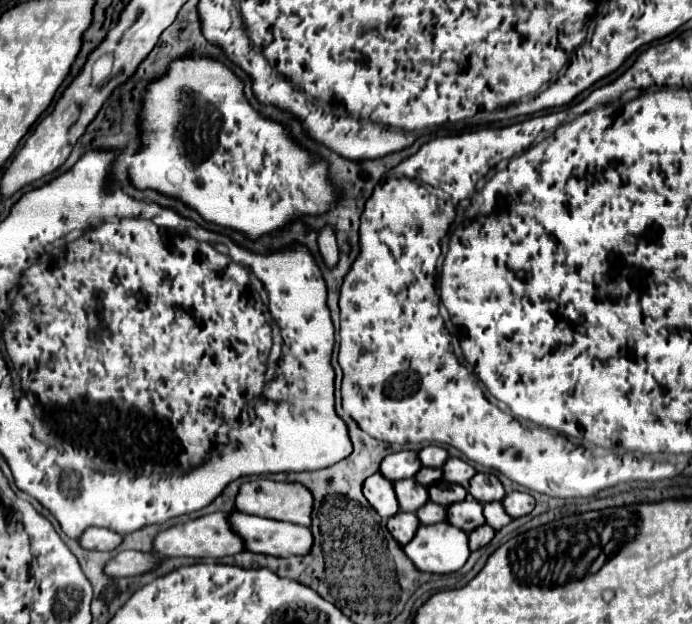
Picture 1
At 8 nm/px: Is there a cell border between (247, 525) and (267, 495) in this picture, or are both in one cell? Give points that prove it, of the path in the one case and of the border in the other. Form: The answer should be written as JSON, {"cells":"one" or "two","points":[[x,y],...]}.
{"cells":"two","points":[[234,510],[244,512],[244,514],[261,516],[262,518],[269,518],[272,520],[284,521],[285,523],[299,524],[305,527],[311,527]]}

